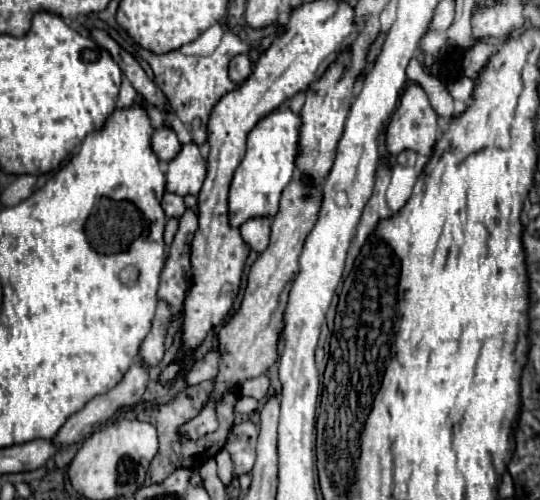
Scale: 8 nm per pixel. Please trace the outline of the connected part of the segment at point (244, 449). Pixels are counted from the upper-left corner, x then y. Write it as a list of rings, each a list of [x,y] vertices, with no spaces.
[[[241,422],[231,428],[225,448],[233,458],[233,478],[241,474],[251,474],[255,464],[255,446],[259,438],[259,428],[253,422]]]

